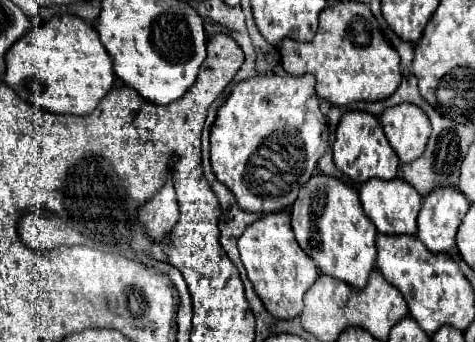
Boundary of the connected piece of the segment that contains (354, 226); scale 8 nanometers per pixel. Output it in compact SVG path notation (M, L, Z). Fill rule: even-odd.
M321 172L313 174L313 178L305 186L301 186L301 194L299 194L297 202L293 204L291 224L293 224L293 232L295 232L299 246L313 258L313 262L317 264L317 268L323 274L329 274L329 276L335 276L343 282L349 282L353 288L365 286L369 272L375 268L375 254L377 254L375 236L377 236L377 230L375 230L373 222L369 222L367 214L363 212L361 202L359 202L359 194L355 188L347 186L339 178L333 178L333 176L327 176Z

